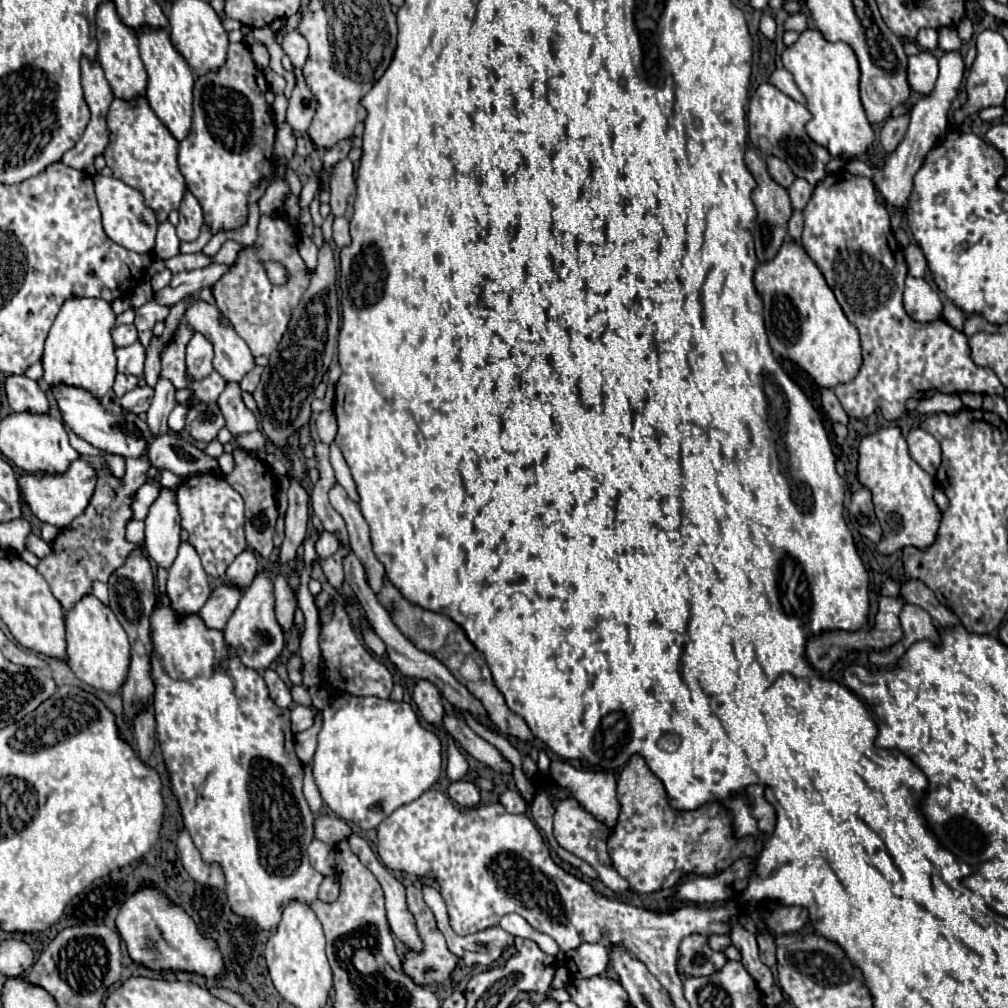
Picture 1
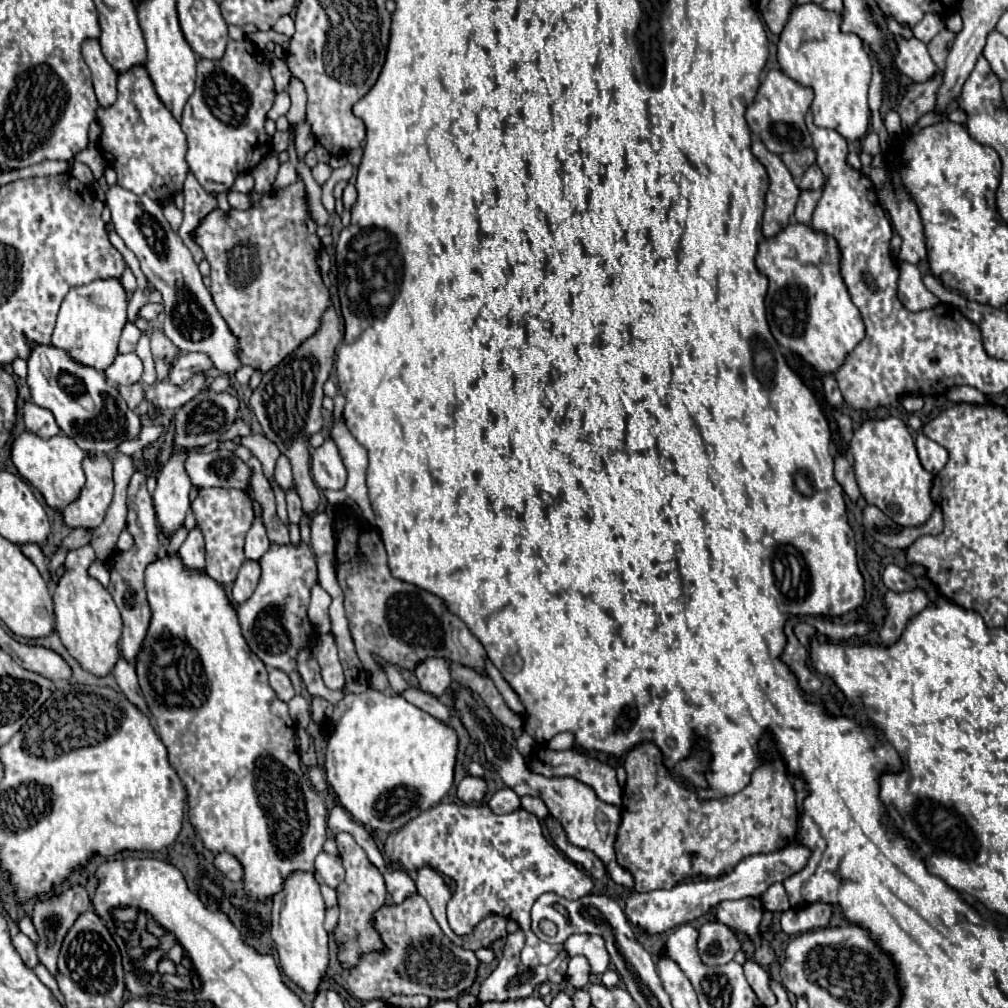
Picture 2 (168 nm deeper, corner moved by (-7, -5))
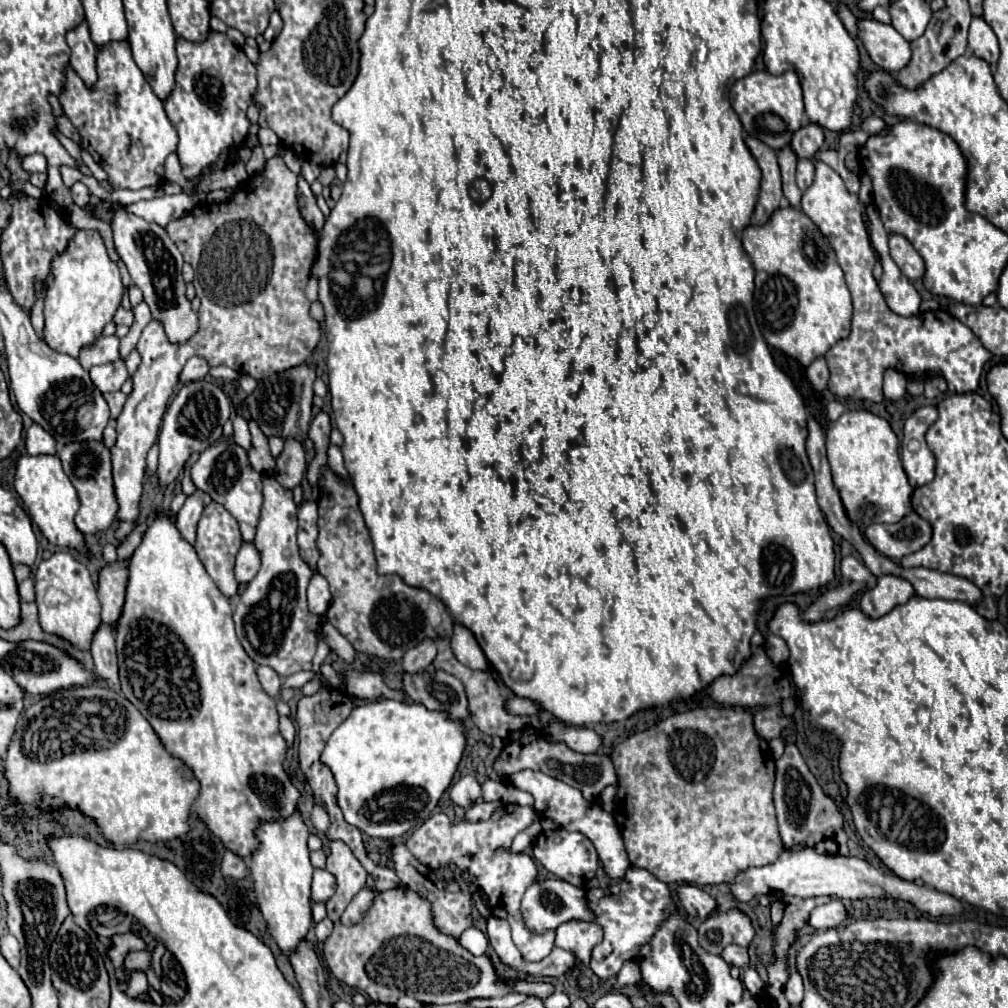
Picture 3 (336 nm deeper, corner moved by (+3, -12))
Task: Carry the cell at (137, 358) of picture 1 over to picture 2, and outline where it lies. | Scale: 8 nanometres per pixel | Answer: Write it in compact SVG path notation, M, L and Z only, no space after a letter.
M136 353L118 355L116 361L104 371L108 381L114 381L118 385L130 385L138 383L142 377L142 359Z

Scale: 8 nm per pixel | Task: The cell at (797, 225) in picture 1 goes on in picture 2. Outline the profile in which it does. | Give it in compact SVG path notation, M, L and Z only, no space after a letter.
M824 186L818 191L802 191L800 193L800 199L798 199L798 205L796 205L796 213L794 213L794 221L796 223L804 223L804 225L810 223L814 207L818 205L823 189Z

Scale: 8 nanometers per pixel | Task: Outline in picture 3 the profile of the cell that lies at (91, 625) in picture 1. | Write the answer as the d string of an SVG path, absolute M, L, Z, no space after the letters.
M54 552L48 560L42 560L34 572L36 606L40 612L40 626L44 632L58 634L82 650L88 650L96 626L100 626L100 602L96 586L82 562L68 552Z

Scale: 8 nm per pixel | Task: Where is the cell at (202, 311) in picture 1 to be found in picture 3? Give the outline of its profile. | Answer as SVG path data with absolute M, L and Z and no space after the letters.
M116 212L112 220L114 232L114 246L122 256L132 282L142 290L144 302L150 306L152 316L164 324L164 330L170 342L186 342L196 332L196 312L190 308L190 302L184 296L184 280L182 280L182 254L178 252L176 244L168 238L166 230L154 222L146 222L140 216Z

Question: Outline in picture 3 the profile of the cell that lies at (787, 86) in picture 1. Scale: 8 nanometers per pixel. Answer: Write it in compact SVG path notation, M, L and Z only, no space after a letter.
M814 160L814 166L814 182L802 194L802 210L814 220L814 224L836 250L838 264L846 276L846 284L850 288L854 304L850 336L838 340L826 352L826 362L830 368L828 388L842 398L882 402L882 376L888 366L894 366L896 370L914 376L938 372L946 378L950 392L956 394L976 392L980 386L984 366L992 358L992 352L982 346L982 342L966 324L962 324L948 312L926 311L923 312L923 316L904 318L888 308L872 276L876 252L870 244L868 230L864 224L864 206L860 204L856 194L850 194L846 190L836 170L832 170L828 164L820 160Z

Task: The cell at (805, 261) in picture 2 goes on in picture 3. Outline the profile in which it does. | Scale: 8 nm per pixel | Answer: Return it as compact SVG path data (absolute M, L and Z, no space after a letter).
M782 206L774 210L764 224L750 224L742 230L742 244L756 268L756 292L754 312L758 326L768 344L796 358L802 366L808 366L818 356L824 356L844 334L848 334L852 318L852 300L844 282L842 268L836 262L836 254L818 226L794 206Z

